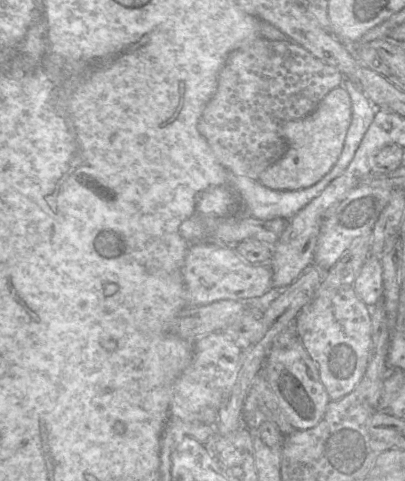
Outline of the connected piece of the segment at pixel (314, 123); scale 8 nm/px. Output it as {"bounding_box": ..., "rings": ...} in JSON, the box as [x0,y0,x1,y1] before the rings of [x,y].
{"bounding_box":[259,87,351,190],"rings":[[[345,87],[329,91],[309,115],[285,122],[280,135],[286,143],[284,155],[259,177],[272,190],[298,190],[310,187],[327,174],[337,162],[351,122],[351,97]]]}

